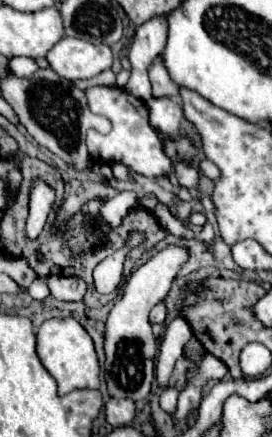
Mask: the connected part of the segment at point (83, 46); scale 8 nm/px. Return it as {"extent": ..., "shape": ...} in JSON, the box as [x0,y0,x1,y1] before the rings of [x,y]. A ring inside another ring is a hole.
{"extent":[49,36,113,80],"shape":[[[63,36],[49,52],[49,66],[67,80],[93,78],[113,64],[113,54],[107,44],[91,44],[79,38]]]}

